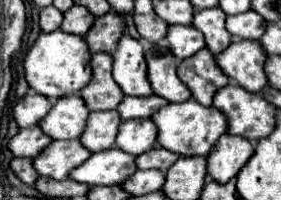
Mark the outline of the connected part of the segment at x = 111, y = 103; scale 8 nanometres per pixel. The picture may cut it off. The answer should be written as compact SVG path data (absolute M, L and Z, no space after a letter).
M94 53L90 59L90 67L90 85L80 91L88 111L116 109L118 103L124 99L124 93L112 79L112 57L108 53Z

